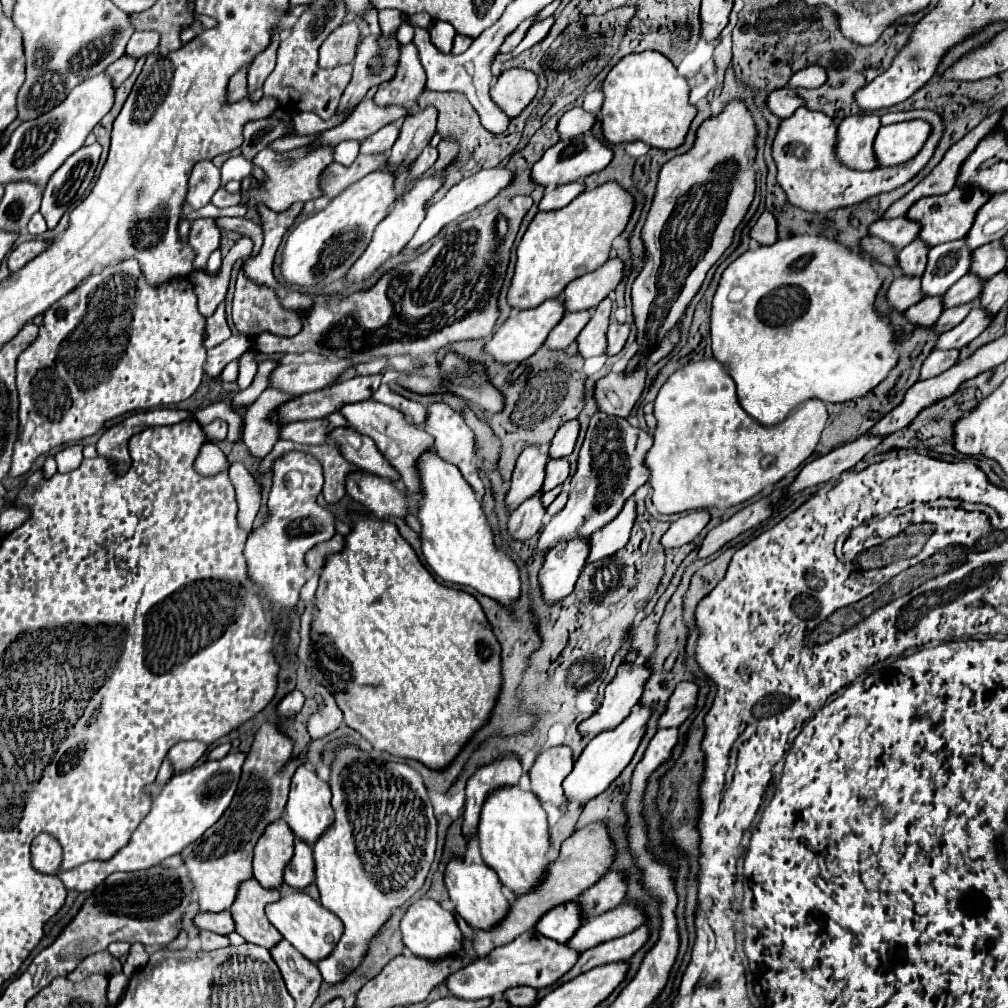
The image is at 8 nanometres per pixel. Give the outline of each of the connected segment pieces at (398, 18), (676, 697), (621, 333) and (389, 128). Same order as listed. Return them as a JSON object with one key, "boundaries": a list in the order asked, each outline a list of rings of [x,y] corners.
{"boundaries":[[[[385,9],[378,12],[378,21],[385,35],[395,32],[404,20],[404,14],[399,10]]],[[[681,682],[667,706],[667,712],[659,718],[659,728],[679,728],[695,710],[699,686],[695,682]]],[[[613,322],[609,326],[609,332],[607,332],[607,342],[609,342],[609,348],[607,348],[607,356],[613,356],[617,352],[621,352],[621,348],[625,346],[627,338],[629,338],[629,324],[619,324],[619,322]]],[[[395,122],[395,124],[387,124],[381,130],[377,130],[375,134],[371,134],[367,140],[363,140],[361,154],[389,152],[391,146],[395,144],[397,136],[399,136],[399,128],[401,128],[401,122]]]]}

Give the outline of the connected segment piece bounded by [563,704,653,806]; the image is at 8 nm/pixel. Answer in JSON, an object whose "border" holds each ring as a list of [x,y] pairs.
{"border":[[[637,704],[631,714],[613,730],[607,730],[607,732],[601,732],[597,734],[583,750],[583,754],[579,756],[579,760],[575,762],[575,768],[573,772],[565,778],[563,782],[563,788],[565,788],[565,794],[569,798],[569,802],[573,804],[587,804],[587,800],[595,798],[597,794],[601,794],[603,790],[607,790],[607,786],[623,772],[623,768],[631,762],[631,758],[635,756],[639,744],[641,744],[641,738],[645,736],[645,730],[647,730],[647,722],[653,714],[653,708],[651,706],[643,706],[643,704]]]}

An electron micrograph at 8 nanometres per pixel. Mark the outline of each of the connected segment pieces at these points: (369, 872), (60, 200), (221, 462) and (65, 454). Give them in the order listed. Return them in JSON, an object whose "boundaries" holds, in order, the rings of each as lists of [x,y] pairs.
{"boundaries":[[[[341,748],[331,766],[331,792],[335,822],[327,832],[315,842],[315,884],[321,894],[321,904],[331,908],[333,914],[345,924],[345,932],[335,946],[333,954],[319,962],[319,970],[325,984],[343,982],[355,968],[361,966],[369,952],[371,940],[379,934],[381,926],[391,918],[391,914],[403,906],[421,886],[429,874],[435,860],[437,842],[437,820],[433,816],[433,806],[427,796],[427,788],[413,768],[401,762],[375,762],[365,752],[357,748]]],[[[97,142],[91,146],[83,146],[79,152],[73,152],[67,158],[67,164],[63,164],[63,168],[55,172],[55,176],[51,176],[43,192],[43,202],[39,210],[49,228],[55,228],[61,216],[83,198],[97,170],[99,156],[101,146]]],[[[205,444],[195,460],[195,468],[203,476],[213,476],[213,474],[225,470],[227,466],[229,466],[229,462],[227,462],[225,454],[221,450],[215,450],[213,444]]],[[[71,446],[71,448],[65,448],[61,452],[57,452],[55,460],[57,460],[57,472],[71,472],[75,468],[79,468],[81,460],[83,460],[83,454],[81,454],[81,446]]]]}

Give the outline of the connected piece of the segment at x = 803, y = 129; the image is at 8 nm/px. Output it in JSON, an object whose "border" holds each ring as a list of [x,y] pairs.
{"border":[[[799,108],[795,116],[781,122],[777,138],[773,142],[773,158],[777,162],[779,174],[777,180],[781,188],[785,190],[791,204],[809,210],[809,212],[829,212],[843,206],[859,204],[875,194],[891,192],[911,178],[915,178],[931,160],[941,136],[943,136],[943,118],[937,112],[931,110],[907,110],[907,112],[895,112],[895,120],[913,120],[923,118],[933,126],[933,132],[929,136],[929,142],[923,146],[923,150],[911,158],[905,164],[899,164],[895,168],[877,168],[869,172],[851,170],[839,160],[835,160],[835,136],[837,136],[837,124],[823,112],[813,112],[809,108]]]}

